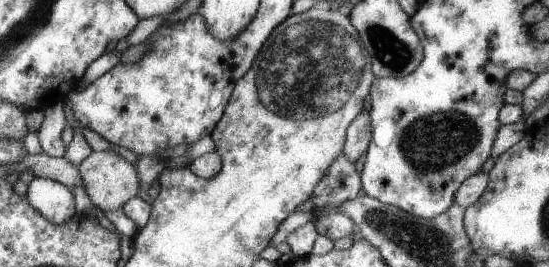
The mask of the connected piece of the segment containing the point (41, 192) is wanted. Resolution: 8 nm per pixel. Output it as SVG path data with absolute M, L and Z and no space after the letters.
M33 177L25 196L36 212L54 224L63 224L75 216L73 192L58 182Z

